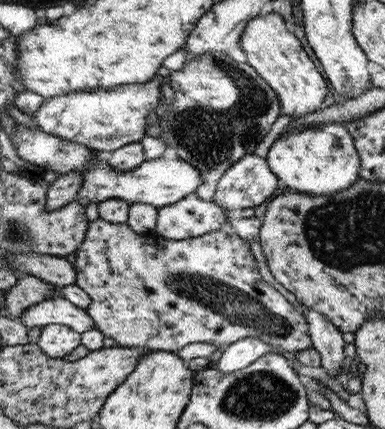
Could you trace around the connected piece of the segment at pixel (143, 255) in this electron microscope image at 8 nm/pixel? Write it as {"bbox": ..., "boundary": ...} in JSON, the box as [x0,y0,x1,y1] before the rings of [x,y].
{"bbox":[74,217,313,353],"boundary":[[[99,217],[90,222],[89,232],[82,242],[82,246],[75,250],[76,259],[74,260],[74,269],[76,270],[76,285],[82,288],[92,300],[92,303],[86,308],[87,314],[93,319],[96,329],[104,337],[113,339],[117,347],[125,348],[145,348],[151,351],[170,351],[177,352],[187,344],[210,343],[214,345],[233,345],[248,337],[256,337],[267,345],[279,346],[281,349],[297,353],[313,346],[313,340],[310,338],[310,326],[306,322],[306,317],[297,312],[293,304],[287,300],[283,294],[279,293],[271,284],[267,283],[261,277],[258,271],[257,263],[249,245],[245,243],[239,235],[227,230],[214,230],[209,234],[203,234],[195,238],[186,238],[183,240],[169,240],[165,237],[151,234],[150,236],[140,235],[134,231],[127,223],[112,223]]]}

